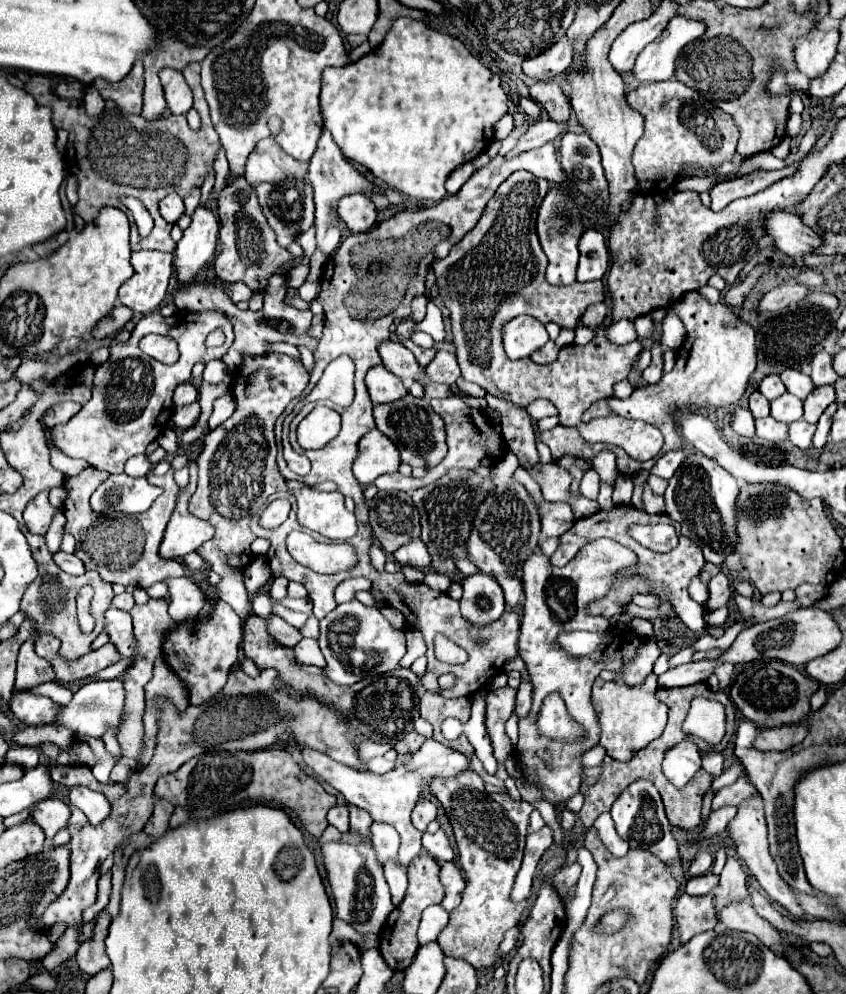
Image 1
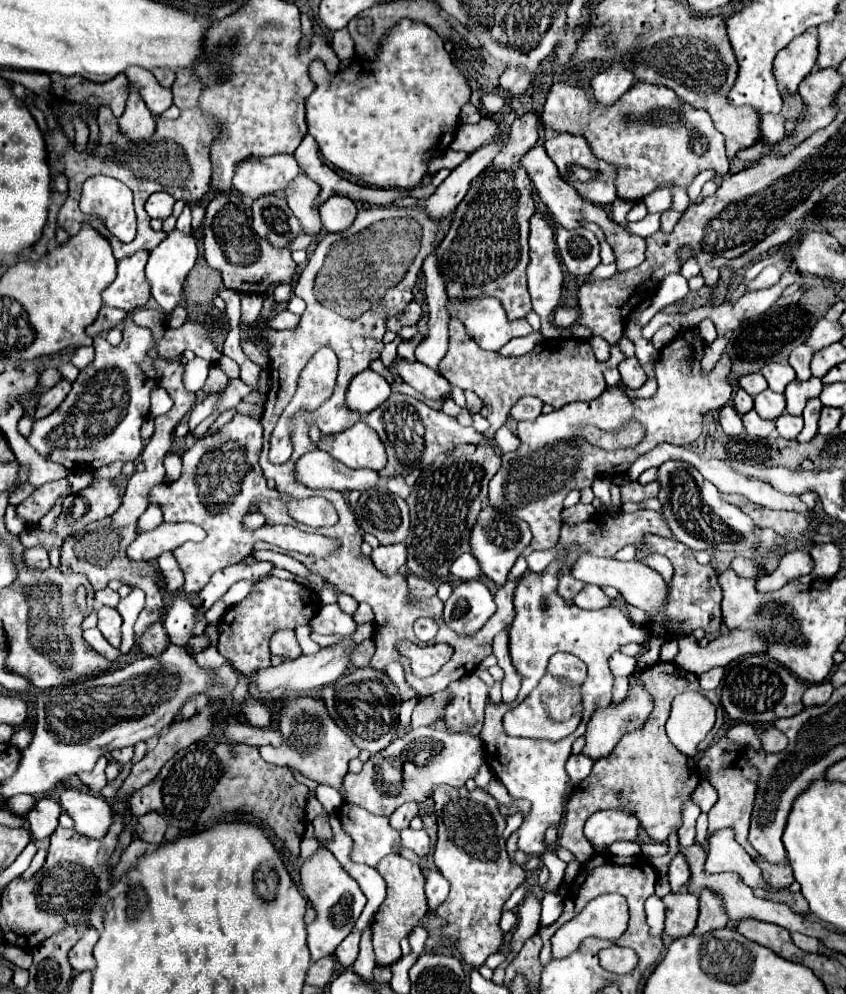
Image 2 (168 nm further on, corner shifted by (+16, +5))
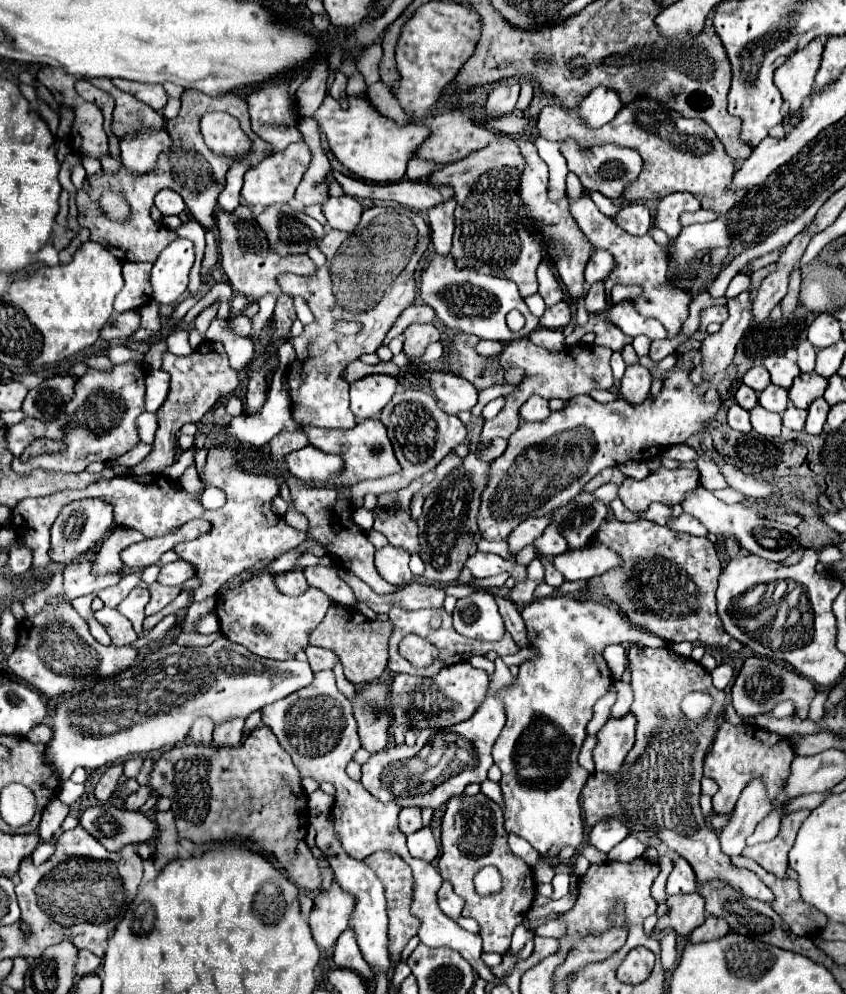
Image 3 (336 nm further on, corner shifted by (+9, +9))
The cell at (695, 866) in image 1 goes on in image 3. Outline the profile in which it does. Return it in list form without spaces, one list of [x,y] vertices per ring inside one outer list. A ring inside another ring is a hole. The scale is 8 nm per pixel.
[[[677,857],[673,871],[667,879],[667,895],[695,893],[695,889],[697,889],[697,881],[695,881],[695,873],[691,865],[683,857]]]

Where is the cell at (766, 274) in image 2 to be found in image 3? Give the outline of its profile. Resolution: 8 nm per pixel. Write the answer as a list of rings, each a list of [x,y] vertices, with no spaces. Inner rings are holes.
[[[737,273],[737,275],[735,275],[733,279],[731,279],[731,283],[729,283],[727,291],[725,291],[725,297],[737,297],[737,295],[739,295],[741,291],[747,291],[749,283],[751,283],[749,275],[743,275],[743,273]]]

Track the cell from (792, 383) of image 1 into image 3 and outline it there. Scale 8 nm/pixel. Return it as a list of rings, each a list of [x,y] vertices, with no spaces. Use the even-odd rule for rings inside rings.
[[[769,355],[765,359],[765,367],[771,375],[771,383],[785,389],[789,389],[793,379],[801,373],[795,361],[789,361],[787,357],[781,357],[781,355]]]

